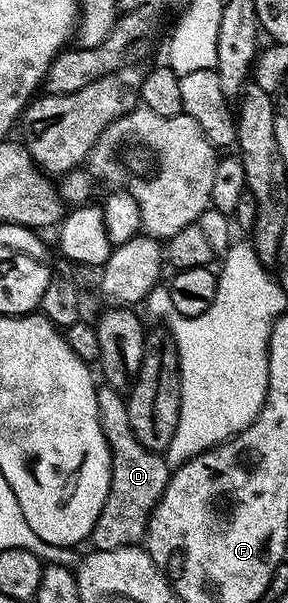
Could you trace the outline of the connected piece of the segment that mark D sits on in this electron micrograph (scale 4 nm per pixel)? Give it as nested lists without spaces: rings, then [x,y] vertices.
[[[106,385],[100,386],[97,402],[101,412],[101,426],[105,428],[105,435],[109,439],[113,470],[109,494],[91,534],[91,545],[93,549],[141,545],[146,540],[153,510],[161,502],[161,496],[169,482],[171,466],[160,452],[147,450],[136,441],[130,428],[126,400],[118,390]]]

